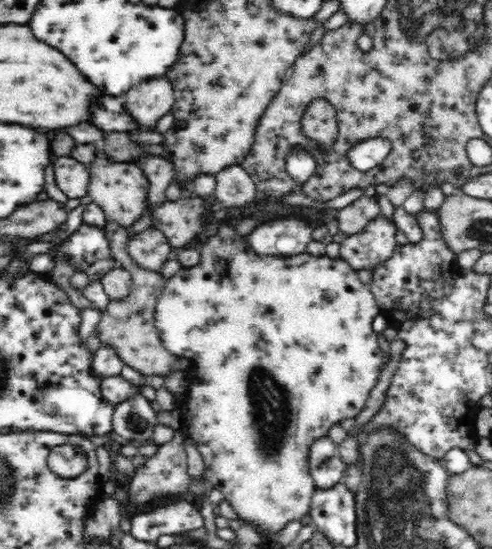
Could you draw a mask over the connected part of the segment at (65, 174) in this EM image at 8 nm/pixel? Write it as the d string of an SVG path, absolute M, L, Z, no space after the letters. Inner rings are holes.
M56 155L53 163L56 185L69 198L82 198L87 195L90 184L90 169L87 164L74 156Z

